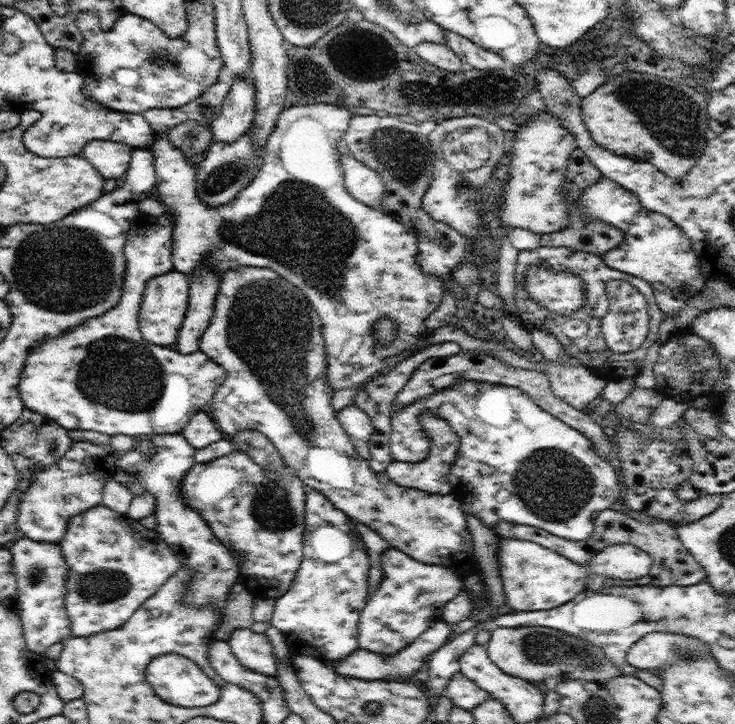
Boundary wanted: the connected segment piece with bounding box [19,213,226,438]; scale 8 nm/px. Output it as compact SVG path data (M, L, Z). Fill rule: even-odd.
M169 213L152 217L141 215L133 222L124 246L126 272L120 302L102 316L90 318L84 324L30 348L19 382L20 398L25 408L56 420L67 430L78 428L137 438L180 433L194 414L206 410L224 382L224 368L202 351L180 354L168 347L149 343L144 340L139 326L139 312L148 279L174 268L171 252L173 228Z

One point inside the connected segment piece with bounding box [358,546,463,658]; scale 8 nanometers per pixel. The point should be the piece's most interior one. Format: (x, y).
(411, 598)

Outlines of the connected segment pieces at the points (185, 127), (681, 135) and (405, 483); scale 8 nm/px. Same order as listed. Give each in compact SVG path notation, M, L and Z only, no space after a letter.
M186 120L174 126L172 130L166 132L165 136L174 147L180 148L180 151L184 153L184 158L192 162L208 150L213 140L211 124L200 124L194 120Z
M624 72L582 100L582 119L594 141L620 156L648 161L664 174L682 179L705 150L710 135L703 92L668 78Z
M428 409L418 415L418 420L420 424L422 424L424 432L426 432L428 438L430 438L428 457L420 463L393 461L388 466L385 474L388 476L389 480L396 482L396 484L402 487L416 488L417 490L430 494L445 495L451 493L452 488L448 483L447 475L459 452L460 437L456 436L456 431L450 427L450 423L448 423L446 419L442 419L442 415L436 415L436 413L428 411Z

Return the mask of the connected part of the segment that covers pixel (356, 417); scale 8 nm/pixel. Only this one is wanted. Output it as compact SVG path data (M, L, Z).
M354 403L341 410L335 411L336 418L340 421L342 428L355 447L356 453L366 461L370 461L371 453L369 449L370 436L374 432L374 425L368 413L360 409Z

